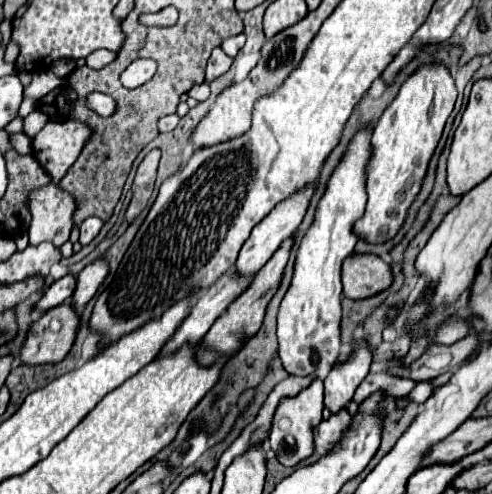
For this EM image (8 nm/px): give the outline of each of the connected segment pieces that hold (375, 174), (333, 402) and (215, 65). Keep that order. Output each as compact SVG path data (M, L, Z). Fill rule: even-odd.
M423 65L417 73L413 73L401 87L397 99L385 109L385 113L381 115L375 133L371 137L371 157L369 157L369 165L367 165L367 209L365 209L365 217L361 217L359 221L355 221L355 235L367 243L385 243L389 239L393 239L397 235L397 231L401 229L401 225L407 219L409 207L415 201L417 193L421 191L421 183L425 179L425 173L429 169L429 161L435 153L435 147L441 139L443 127L453 111L455 105L455 97L457 97L457 89L455 89L455 81L451 77L451 73L443 67L443 65Z
M359 341L353 345L355 353L345 365L337 365L329 371L325 379L325 407L335 415L339 409L347 409L355 389L369 373L371 351L369 345L361 345Z
M221 47L213 49L211 59L209 59L209 63L207 63L207 79L205 79L205 81L209 83L209 81L217 79L219 75L223 75L223 73L231 67L231 63L233 63L233 59L231 59Z

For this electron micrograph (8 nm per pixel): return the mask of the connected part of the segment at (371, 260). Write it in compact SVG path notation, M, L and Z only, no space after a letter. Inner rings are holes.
M373 253L353 255L343 263L343 293L349 299L373 297L389 289L391 283L393 271L389 263Z

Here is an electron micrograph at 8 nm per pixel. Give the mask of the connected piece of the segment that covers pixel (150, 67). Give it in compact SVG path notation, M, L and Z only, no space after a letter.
M137 59L133 61L121 75L121 83L127 89L135 89L141 87L143 83L147 83L157 71L157 61L153 59Z

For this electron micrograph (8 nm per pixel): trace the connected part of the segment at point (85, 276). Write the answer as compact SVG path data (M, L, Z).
M97 257L93 263L89 263L79 275L77 275L77 289L75 289L75 307L83 307L91 301L91 297L97 293L105 277L109 275L109 263L103 257Z

